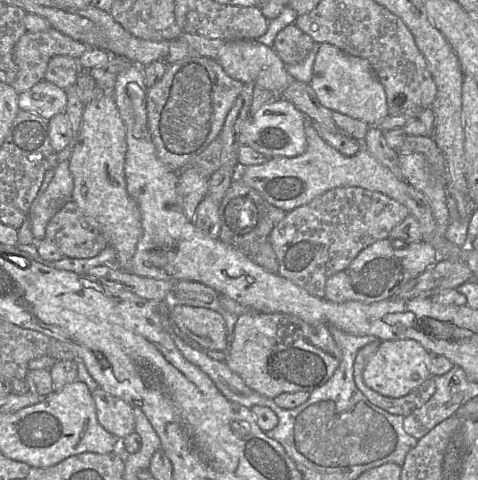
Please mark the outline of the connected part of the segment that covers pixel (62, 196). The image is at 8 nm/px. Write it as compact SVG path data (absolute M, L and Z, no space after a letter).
M69 159L59 162L47 189L34 199L29 209L30 227L37 242L45 238L50 219L71 200L73 187L74 180L69 169Z

